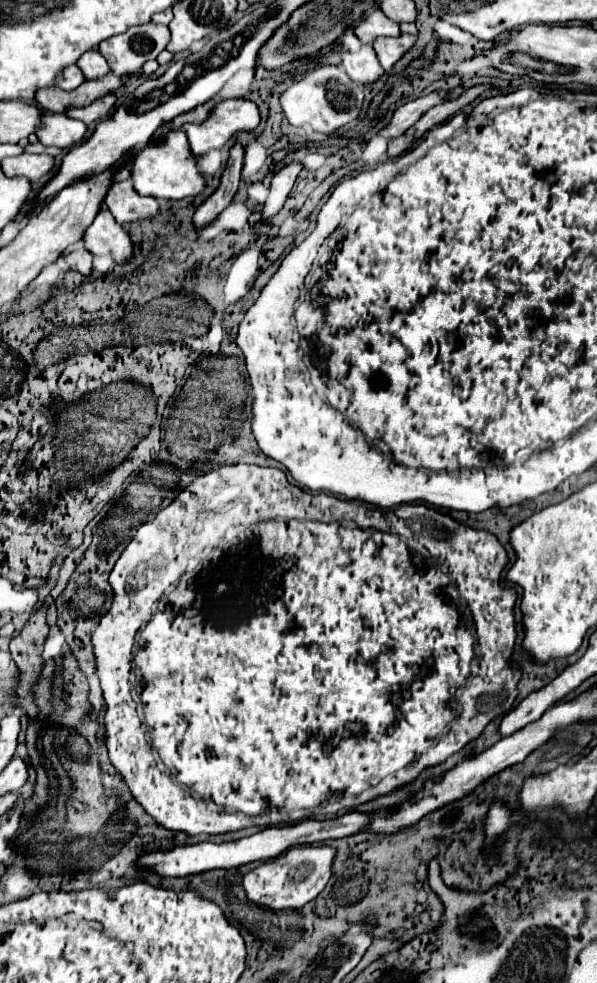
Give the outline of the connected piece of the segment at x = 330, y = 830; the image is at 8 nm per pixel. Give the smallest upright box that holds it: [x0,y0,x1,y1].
[139,811,373,877]

